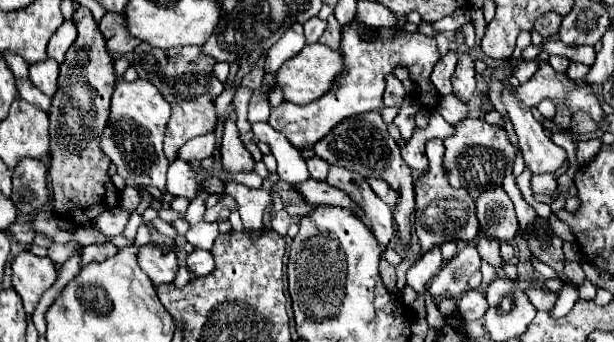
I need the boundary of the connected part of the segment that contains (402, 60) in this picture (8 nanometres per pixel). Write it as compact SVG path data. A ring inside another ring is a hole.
M355 18L349 24L345 24L341 30L339 52L345 64L345 72L337 76L335 86L327 94L323 94L311 104L297 106L291 102L283 102L277 108L271 108L269 124L281 134L285 134L287 140L295 144L295 148L311 148L317 140L321 140L335 124L339 124L347 116L379 110L383 106L385 76L397 66L409 70L409 78L417 90L417 100L421 106L425 106L425 110L433 112L433 108L439 106L441 94L435 90L433 82L429 80L431 70L441 56L435 44L435 36L425 36L421 32L407 32L401 28L395 36L383 38L375 28L369 28L359 18Z

